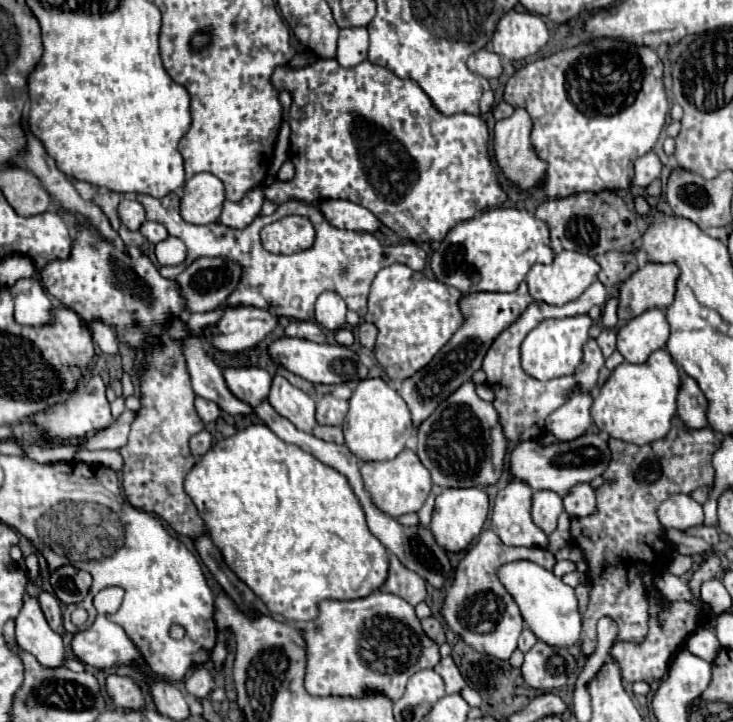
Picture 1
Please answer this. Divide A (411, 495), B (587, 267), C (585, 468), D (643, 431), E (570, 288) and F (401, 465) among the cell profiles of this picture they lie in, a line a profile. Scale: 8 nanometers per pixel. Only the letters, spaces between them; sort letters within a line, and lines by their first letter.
A F
B E
C
D

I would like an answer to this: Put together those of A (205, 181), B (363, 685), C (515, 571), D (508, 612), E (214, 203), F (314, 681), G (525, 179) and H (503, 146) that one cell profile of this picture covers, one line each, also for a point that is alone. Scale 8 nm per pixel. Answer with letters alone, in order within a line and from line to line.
A E
B F
C
D
G H

